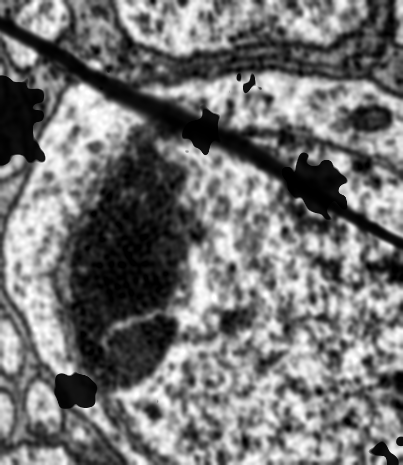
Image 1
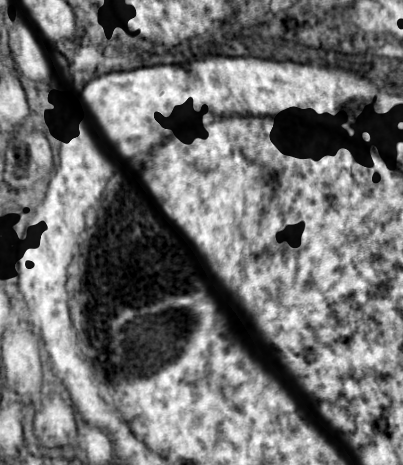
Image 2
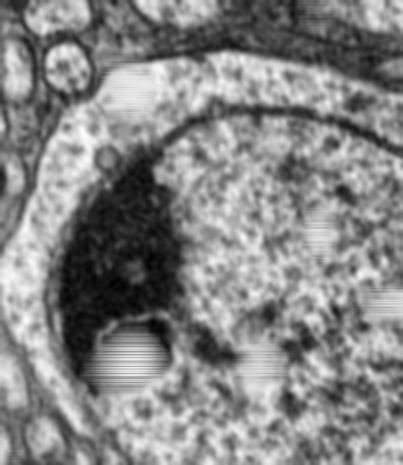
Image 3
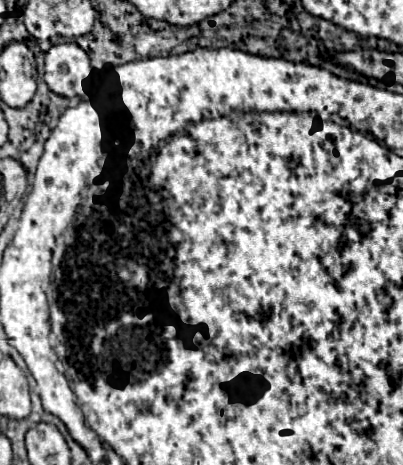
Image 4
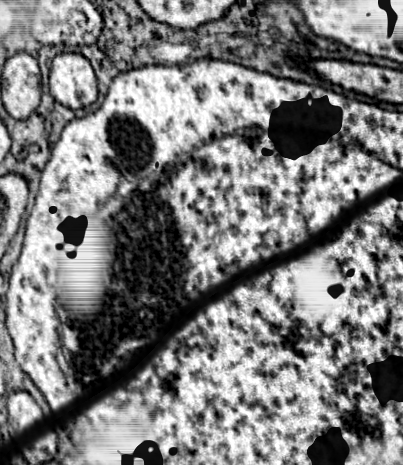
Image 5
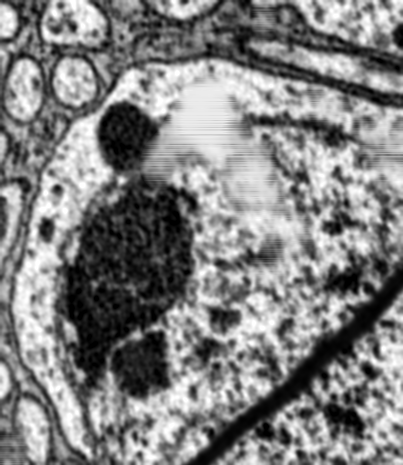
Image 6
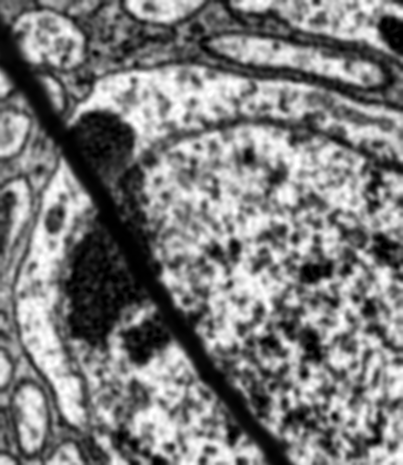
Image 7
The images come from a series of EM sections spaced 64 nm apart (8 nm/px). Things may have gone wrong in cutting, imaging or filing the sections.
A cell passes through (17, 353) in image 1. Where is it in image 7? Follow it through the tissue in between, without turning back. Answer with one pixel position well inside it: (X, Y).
(31, 417)

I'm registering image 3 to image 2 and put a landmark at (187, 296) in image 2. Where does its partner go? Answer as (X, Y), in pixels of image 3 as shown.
(167, 310)

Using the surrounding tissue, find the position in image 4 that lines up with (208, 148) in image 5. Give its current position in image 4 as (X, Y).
(197, 130)

